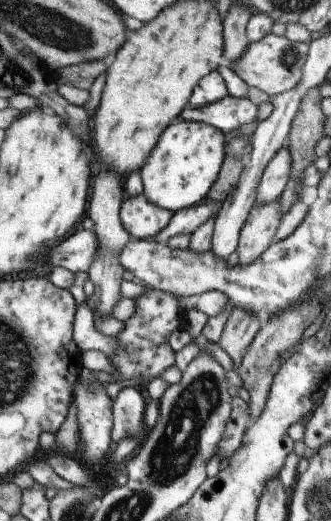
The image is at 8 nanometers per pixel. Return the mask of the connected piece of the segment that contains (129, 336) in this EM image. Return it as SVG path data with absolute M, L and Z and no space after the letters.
M153 290L141 295L134 300L137 303L137 308L134 315L124 323L123 330L115 337L119 340L120 347L113 357L110 359L114 366L120 371L120 379L113 380L106 374L97 371L91 371L83 368L76 382L87 382L88 386L101 386L105 388L109 383L115 383L141 375L142 382L136 384L136 387L148 383L155 378L163 369L172 366L174 363L173 352L167 344L167 338L172 330L177 330L184 327L184 316L180 308L177 308L175 297L172 294Z

